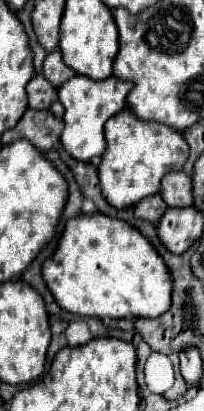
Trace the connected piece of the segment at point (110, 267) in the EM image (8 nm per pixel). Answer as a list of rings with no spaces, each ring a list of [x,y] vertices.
[[[100,212],[80,214],[64,224],[64,232],[60,234],[54,254],[42,264],[42,278],[60,308],[92,318],[158,318],[168,310],[172,296],[170,272],[148,238],[124,220],[110,218]]]

